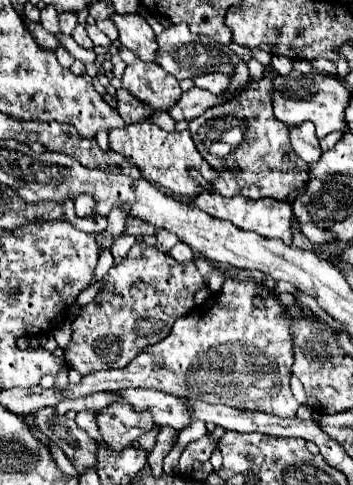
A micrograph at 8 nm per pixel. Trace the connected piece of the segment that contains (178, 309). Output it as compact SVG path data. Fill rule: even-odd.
M145 242L135 244L127 254L127 258L109 270L107 282L109 288L103 288L103 292L99 292L93 302L83 306L81 314L71 324L73 334L71 334L71 344L65 348L65 362L69 364L69 368L77 370L83 376L97 370L125 368L145 346L165 338L171 332L173 322L195 308L195 300L193 300L195 292L205 288L205 280L199 276L195 264L191 262L179 264L169 254L161 254L153 246L147 246Z

